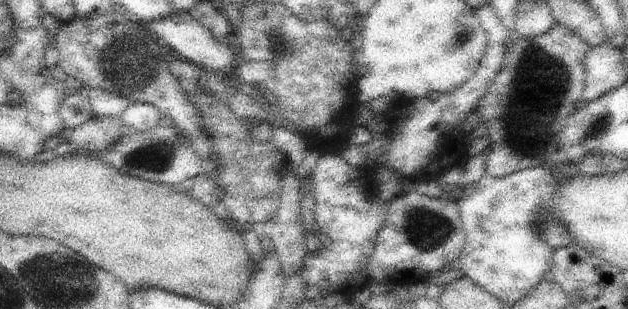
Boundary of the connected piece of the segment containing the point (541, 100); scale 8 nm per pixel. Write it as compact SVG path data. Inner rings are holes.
M556 23L549 32L529 39L514 36L514 44L505 52L505 62L501 72L489 84L489 90L479 100L475 112L480 114L479 124L489 124L489 156L486 160L486 174L493 178L503 178L525 169L545 165L559 148L559 132L565 118L574 114L577 103L583 98L587 70L585 57L593 46L589 46L577 32Z

